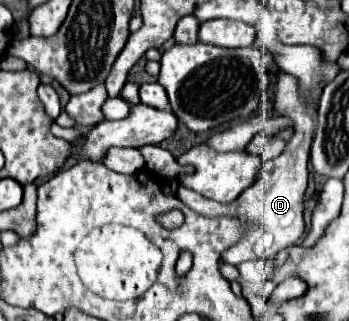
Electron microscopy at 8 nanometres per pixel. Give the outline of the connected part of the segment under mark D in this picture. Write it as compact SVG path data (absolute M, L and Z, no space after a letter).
M282 72L278 74L278 80L276 80L274 106L280 114L286 114L294 120L294 136L278 158L272 158L270 162L262 164L258 180L250 188L246 188L238 200L234 200L230 204L220 204L220 202L200 196L198 192L194 192L186 186L178 188L178 198L186 206L190 206L192 210L196 210L204 216L214 218L214 216L230 214L230 216L250 220L254 224L254 228L246 236L242 236L232 248L228 248L222 256L224 262L234 264L234 266L236 266L236 260L274 256L278 250L292 246L306 232L304 220L302 220L302 208L304 208L304 190L308 187L308 152L310 152L310 144L312 144L312 136L314 136L314 108L310 108L308 100L298 94L296 78L282 74Z

